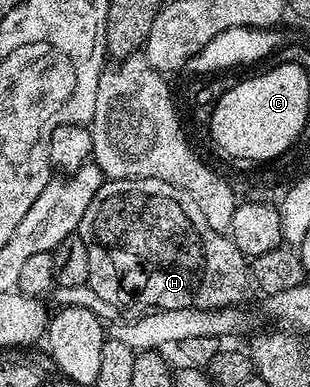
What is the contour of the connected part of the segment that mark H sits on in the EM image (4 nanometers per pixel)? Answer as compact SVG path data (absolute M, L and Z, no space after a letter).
M157 178L105 180L98 192L94 192L94 200L90 200L90 208L86 208L82 216L78 233L82 244L86 244L86 256L90 256L87 286L116 307L219 310L239 307L239 302L248 294L249 259L232 243L227 233L206 224L206 216L202 216L202 208L198 208L198 200L194 200L188 190L174 184L166 184Z

